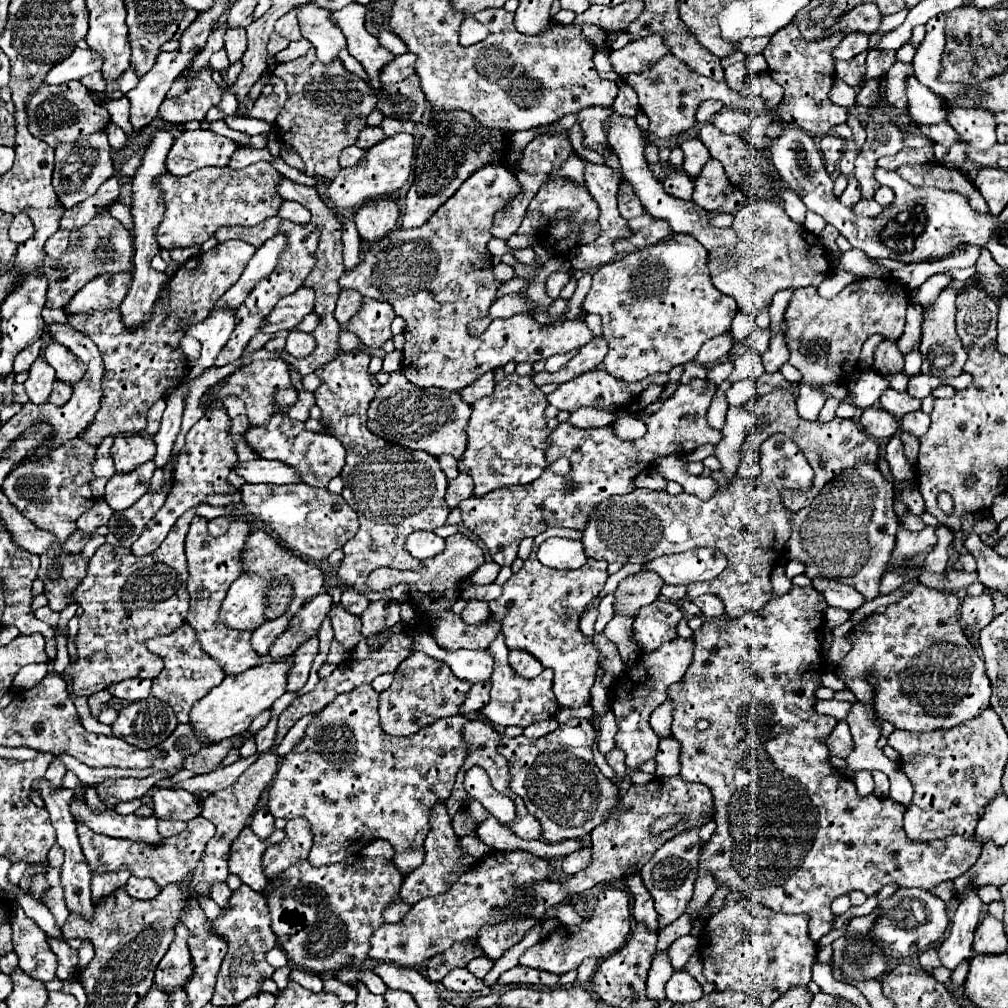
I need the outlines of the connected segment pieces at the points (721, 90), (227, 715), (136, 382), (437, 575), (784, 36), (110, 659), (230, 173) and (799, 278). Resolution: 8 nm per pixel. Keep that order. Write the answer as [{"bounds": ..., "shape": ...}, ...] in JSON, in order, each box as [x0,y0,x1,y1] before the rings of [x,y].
[{"bounds":[623,54,765,138],"shape":[[[673,54],[663,56],[661,60],[657,60],[655,64],[651,64],[649,70],[645,70],[645,72],[625,74],[623,78],[637,92],[639,108],[651,120],[649,132],[653,132],[659,138],[677,136],[677,134],[689,130],[696,123],[695,114],[697,106],[703,100],[707,100],[707,98],[719,98],[729,108],[735,108],[735,110],[747,110],[747,112],[757,112],[757,114],[765,112],[765,102],[761,98],[755,100],[755,102],[753,100],[745,100],[743,96],[739,96],[737,92],[733,92],[731,88],[727,88],[725,82],[717,82],[717,80],[711,80],[711,78],[705,78],[705,76],[693,72],[687,64],[683,64]]]},{"bounds":[189,658,293,744],"shape":[[[293,658],[281,660],[281,662],[269,662],[255,668],[249,668],[241,674],[225,676],[225,680],[215,686],[205,698],[201,698],[189,712],[189,724],[193,726],[193,732],[197,738],[201,738],[205,744],[219,744],[225,738],[237,736],[245,732],[255,716],[259,716],[263,710],[271,708],[271,704],[285,694],[287,688],[287,670],[293,666]]]},{"bounds":[73,240,255,444],"shape":[[[229,240],[217,244],[213,250],[189,258],[169,280],[169,286],[163,292],[167,300],[157,300],[149,324],[133,332],[123,328],[119,310],[97,312],[97,318],[89,318],[89,324],[73,324],[77,332],[83,332],[97,344],[105,362],[105,396],[101,400],[101,410],[97,412],[95,422],[81,436],[85,442],[99,444],[101,438],[111,434],[139,434],[145,430],[145,414],[151,404],[169,396],[169,392],[177,388],[177,380],[185,376],[185,368],[189,368],[187,358],[179,348],[179,340],[185,336],[183,324],[195,324],[209,316],[213,304],[221,298],[221,292],[237,282],[237,276],[241,276],[255,250],[255,246],[243,240]]]},{"bounds":[366,534,501,652],"shape":[[[453,534],[453,536],[449,536],[445,540],[445,550],[439,552],[437,556],[433,556],[433,558],[421,560],[421,566],[417,570],[379,568],[369,575],[366,584],[369,589],[378,592],[388,589],[391,585],[398,585],[399,582],[407,584],[409,586],[411,604],[431,620],[431,628],[433,628],[435,640],[437,640],[437,644],[443,650],[449,650],[449,652],[461,650],[461,648],[485,650],[491,644],[493,636],[501,630],[501,624],[497,624],[497,620],[493,618],[489,624],[483,624],[481,628],[469,626],[469,624],[465,624],[461,620],[459,614],[453,614],[453,612],[447,610],[447,606],[451,606],[457,600],[461,582],[465,578],[469,578],[471,572],[475,572],[483,562],[485,562],[483,550],[475,542],[471,542],[463,534]]]},{"bounds":[763,22,847,136],"shape":[[[795,22],[787,24],[779,32],[771,36],[771,42],[763,50],[763,56],[769,64],[769,76],[783,86],[783,102],[775,108],[775,114],[787,124],[795,128],[803,128],[815,136],[829,134],[833,126],[847,120],[847,110],[835,106],[829,100],[829,90],[833,86],[833,58],[831,50],[843,40],[843,36],[831,36],[825,40],[805,40]]]},{"bounds":[63,508,195,696],"shape":[[[195,508],[177,520],[153,556],[139,558],[127,548],[103,544],[89,560],[87,576],[73,592],[73,600],[83,608],[77,634],[79,660],[63,674],[63,678],[73,678],[73,694],[91,696],[129,678],[153,680],[159,676],[163,660],[145,648],[145,640],[171,634],[185,624],[189,610],[185,584],[189,574],[183,542],[193,518]]]},{"bounds":[155,162,283,248],"shape":[[[257,162],[243,170],[233,168],[203,168],[197,172],[191,172],[185,178],[177,178],[169,172],[157,176],[155,184],[163,192],[165,202],[165,216],[157,228],[157,242],[161,248],[187,248],[191,244],[203,244],[209,236],[215,234],[215,230],[223,224],[239,224],[239,226],[255,226],[263,222],[265,218],[277,216],[283,198],[277,196],[277,180],[281,182],[281,174],[269,164],[269,162]]]},{"bounds":[709,202,831,314],"shape":[[[755,202],[735,214],[733,230],[739,234],[733,256],[741,262],[731,270],[721,270],[723,258],[709,258],[711,278],[717,290],[735,298],[741,312],[757,314],[783,288],[819,286],[831,270],[829,254],[815,234],[795,224],[777,202]]]}]

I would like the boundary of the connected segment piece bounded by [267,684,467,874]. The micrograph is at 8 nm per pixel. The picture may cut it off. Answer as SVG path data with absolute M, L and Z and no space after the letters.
M367 684L337 696L329 706L319 710L309 722L305 736L293 750L281 758L279 770L273 778L269 790L269 812L275 818L297 818L305 816L311 822L315 834L315 844L309 852L311 866L327 866L341 862L351 854L357 854L373 840L387 840L395 848L395 868L401 874L409 874L423 864L425 850L423 842L431 828L429 814L435 804L441 804L451 796L449 772L455 774L465 762L465 744L461 728L465 726L465 716L451 716L437 720L433 726L421 728L421 732L401 738L389 736L379 726L377 716L379 694Z

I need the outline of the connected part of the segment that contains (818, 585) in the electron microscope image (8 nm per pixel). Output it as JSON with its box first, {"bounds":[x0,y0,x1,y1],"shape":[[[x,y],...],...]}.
{"bounds":[813,580,863,612],"shape":[[[813,580],[813,588],[823,592],[829,606],[843,608],[847,612],[855,612],[863,604],[863,596],[855,588],[835,580]]]}

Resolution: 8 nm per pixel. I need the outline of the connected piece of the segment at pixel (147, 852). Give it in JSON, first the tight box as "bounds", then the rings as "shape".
{"bounds":[77,816,215,894],"shape":[[[197,816],[197,818],[189,820],[189,824],[183,832],[179,832],[177,836],[165,838],[165,844],[159,848],[151,848],[147,844],[133,844],[131,840],[101,836],[101,834],[95,834],[85,824],[77,824],[77,834],[79,834],[79,842],[81,842],[83,854],[91,866],[91,870],[109,872],[109,870],[119,870],[121,866],[127,866],[133,872],[133,876],[151,878],[151,880],[155,880],[155,884],[159,888],[165,888],[167,884],[183,884],[183,890],[189,894],[191,890],[187,888],[187,882],[189,882],[197,862],[201,860],[207,842],[213,838],[215,828],[205,818]]]}

